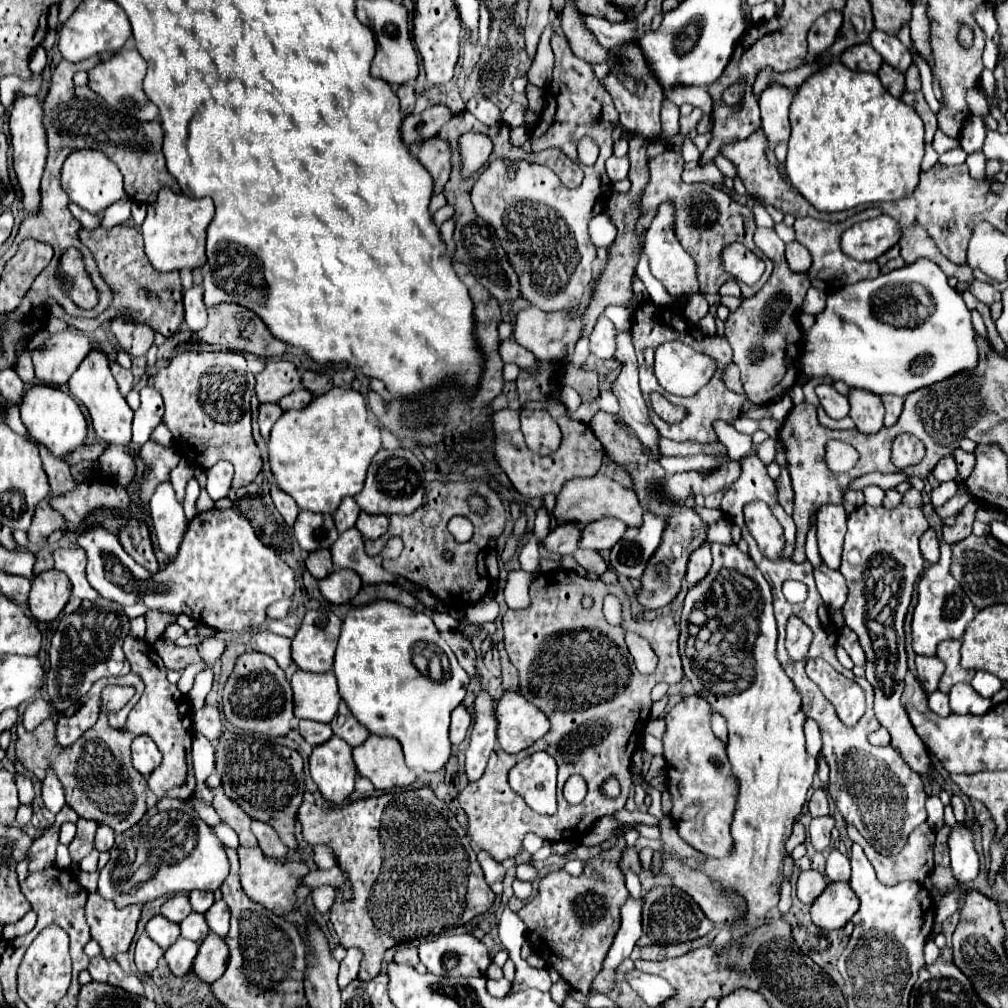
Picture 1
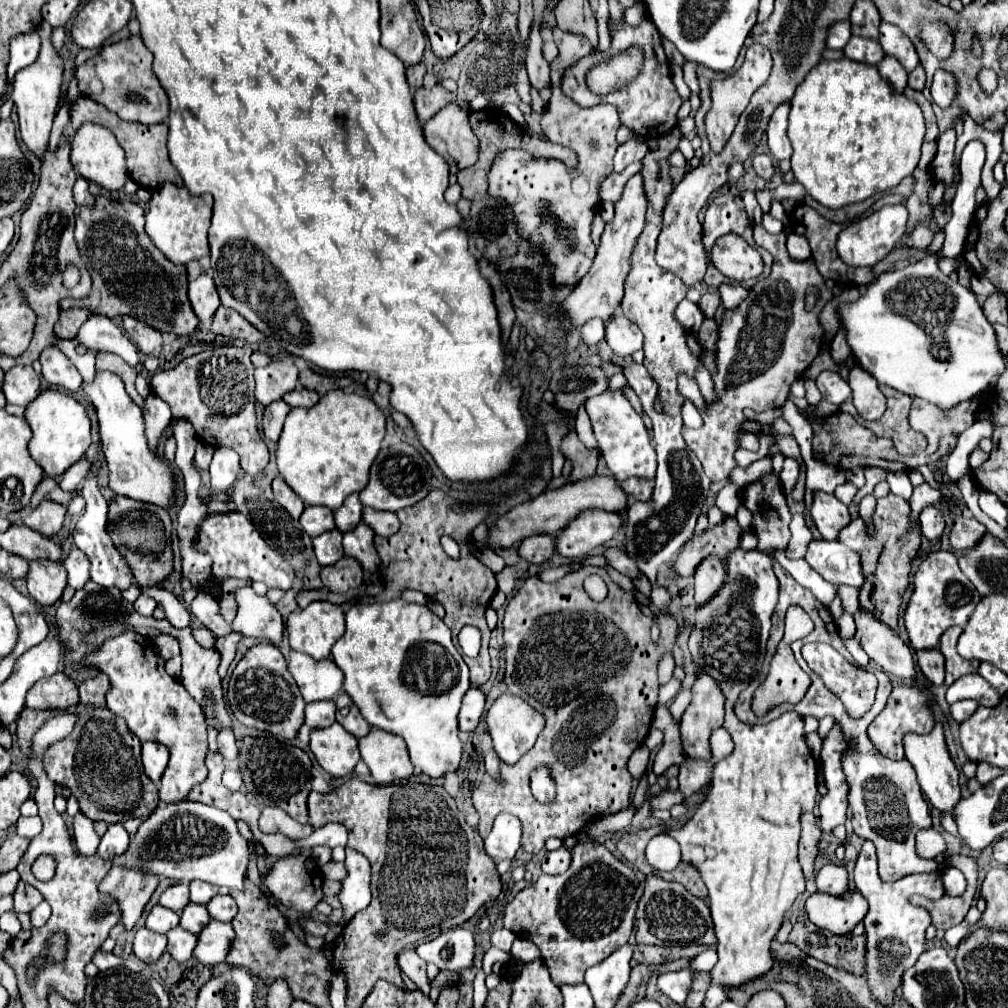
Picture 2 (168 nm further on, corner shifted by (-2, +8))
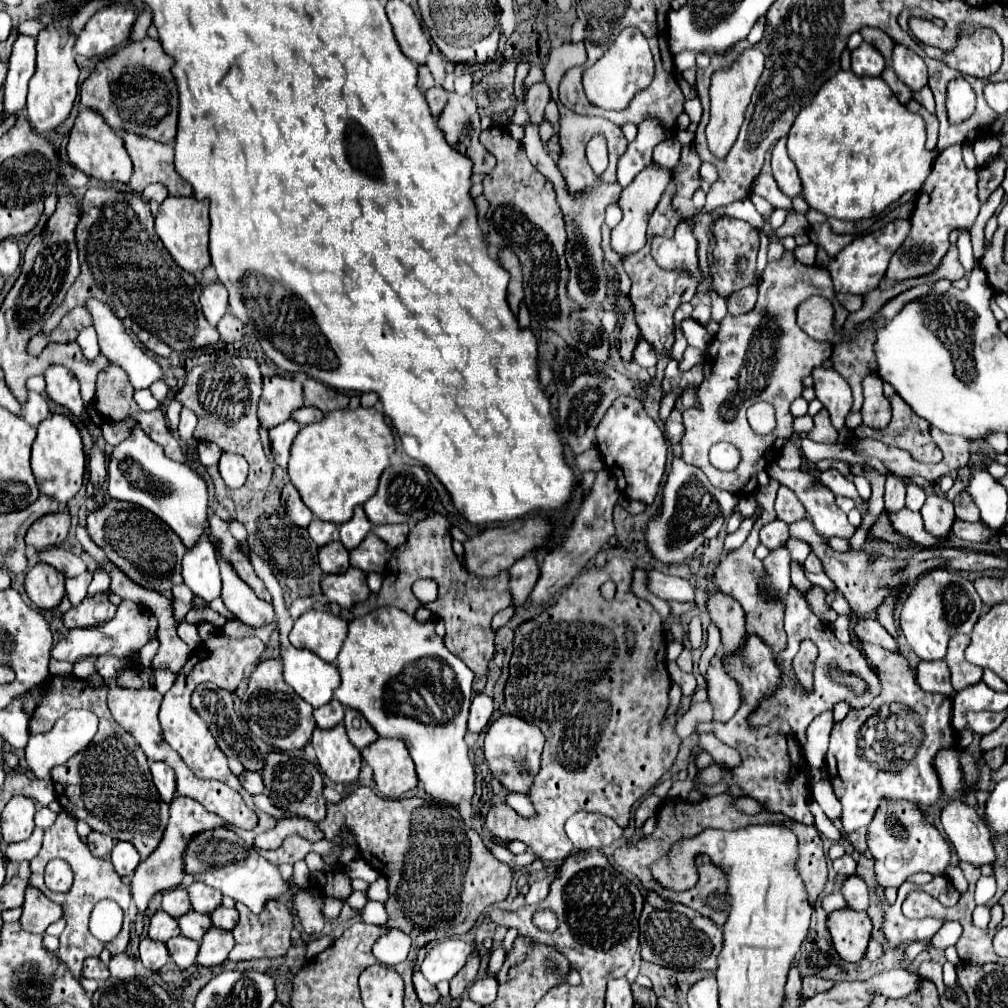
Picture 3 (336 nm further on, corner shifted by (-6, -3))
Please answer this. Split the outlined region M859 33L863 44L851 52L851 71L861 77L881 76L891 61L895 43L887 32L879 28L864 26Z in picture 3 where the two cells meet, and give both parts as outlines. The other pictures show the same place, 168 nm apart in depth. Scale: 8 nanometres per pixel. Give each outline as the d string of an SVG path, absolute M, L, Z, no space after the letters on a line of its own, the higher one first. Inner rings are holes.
M864 26L860 29L859 33L863 38L863 42L875 46L880 54L882 54L883 58L885 58L885 61L891 61L892 49L893 46L895 46L895 43L887 32L883 32L882 30L879 30L879 28Z
M867 42L851 52L851 71L861 77L881 76L888 63L879 50Z

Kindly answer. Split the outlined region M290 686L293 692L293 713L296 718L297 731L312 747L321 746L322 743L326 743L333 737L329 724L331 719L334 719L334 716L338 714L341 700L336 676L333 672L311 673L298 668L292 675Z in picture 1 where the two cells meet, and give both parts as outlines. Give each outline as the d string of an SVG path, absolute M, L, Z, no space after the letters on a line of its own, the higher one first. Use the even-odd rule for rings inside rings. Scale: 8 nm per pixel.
M298 668L292 675L290 686L296 721L330 724L338 714L341 698L333 672L311 673Z
M299 720L296 721L295 727L299 731L300 735L304 737L306 742L310 743L312 747L318 747L322 743L329 741L333 737L333 732L329 724L317 723L316 721L310 720Z

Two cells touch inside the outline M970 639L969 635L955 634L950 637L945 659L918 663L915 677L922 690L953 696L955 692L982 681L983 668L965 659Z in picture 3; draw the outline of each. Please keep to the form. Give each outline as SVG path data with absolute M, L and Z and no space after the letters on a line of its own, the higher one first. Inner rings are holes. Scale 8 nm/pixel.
M955 634L950 637L947 646L945 661L949 666L952 688L955 692L960 692L960 690L972 686L972 684L978 684L983 678L983 668L970 664L965 659L965 651L970 639L969 635Z
M945 659L933 661L920 661L915 668L917 684L925 692L947 694L953 696L955 690L952 688L951 673Z

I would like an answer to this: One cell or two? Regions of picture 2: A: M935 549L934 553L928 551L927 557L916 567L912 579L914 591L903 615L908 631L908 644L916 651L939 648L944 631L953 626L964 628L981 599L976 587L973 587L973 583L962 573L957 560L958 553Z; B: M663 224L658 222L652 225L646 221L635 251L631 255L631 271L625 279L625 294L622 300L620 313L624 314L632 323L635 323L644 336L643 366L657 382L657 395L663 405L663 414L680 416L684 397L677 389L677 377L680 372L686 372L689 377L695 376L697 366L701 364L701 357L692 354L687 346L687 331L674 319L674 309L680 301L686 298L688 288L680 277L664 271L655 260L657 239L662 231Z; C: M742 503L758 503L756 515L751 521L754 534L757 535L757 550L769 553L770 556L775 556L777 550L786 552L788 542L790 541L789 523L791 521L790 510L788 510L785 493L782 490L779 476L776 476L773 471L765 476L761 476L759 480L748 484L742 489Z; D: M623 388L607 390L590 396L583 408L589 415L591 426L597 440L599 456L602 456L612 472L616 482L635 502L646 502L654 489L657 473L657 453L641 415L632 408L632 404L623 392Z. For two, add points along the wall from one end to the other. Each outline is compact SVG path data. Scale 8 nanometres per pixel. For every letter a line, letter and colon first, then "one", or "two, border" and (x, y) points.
A: one
B: one
C: one
D: two, border (653, 480), (641, 477), (628, 477), (619, 482)

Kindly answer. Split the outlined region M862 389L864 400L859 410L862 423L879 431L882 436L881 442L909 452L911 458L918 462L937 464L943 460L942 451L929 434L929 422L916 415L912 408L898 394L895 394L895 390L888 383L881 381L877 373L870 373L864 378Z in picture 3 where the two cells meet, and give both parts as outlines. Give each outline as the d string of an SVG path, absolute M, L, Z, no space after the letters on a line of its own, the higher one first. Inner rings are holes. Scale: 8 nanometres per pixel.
M870 373L864 378L862 389L864 400L859 410L862 423L880 432L891 421L891 407L883 392L883 381L877 373Z
M883 383L883 392L890 402L891 421L880 431L881 442L909 452L918 462L937 464L942 461L942 451L929 434L929 422L916 415L888 383Z

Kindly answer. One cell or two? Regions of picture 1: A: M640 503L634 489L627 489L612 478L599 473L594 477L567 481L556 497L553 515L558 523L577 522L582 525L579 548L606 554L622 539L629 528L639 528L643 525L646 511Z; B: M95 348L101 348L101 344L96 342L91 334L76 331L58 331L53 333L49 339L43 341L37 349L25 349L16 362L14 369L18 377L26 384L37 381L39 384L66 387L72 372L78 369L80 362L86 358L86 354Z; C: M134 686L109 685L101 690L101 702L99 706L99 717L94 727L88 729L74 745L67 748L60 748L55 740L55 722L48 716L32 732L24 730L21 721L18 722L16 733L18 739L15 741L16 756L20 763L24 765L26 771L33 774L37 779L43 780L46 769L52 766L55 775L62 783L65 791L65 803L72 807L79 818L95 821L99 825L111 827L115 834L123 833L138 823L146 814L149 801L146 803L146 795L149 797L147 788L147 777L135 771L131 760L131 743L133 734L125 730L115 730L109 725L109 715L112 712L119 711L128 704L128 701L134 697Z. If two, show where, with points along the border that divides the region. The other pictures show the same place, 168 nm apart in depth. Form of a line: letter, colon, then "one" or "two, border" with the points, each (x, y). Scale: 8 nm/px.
A: two, border (582, 525), (610, 516), (619, 519), (628, 528)
B: two, border (31, 351), (30, 358), (36, 380)
C: one

